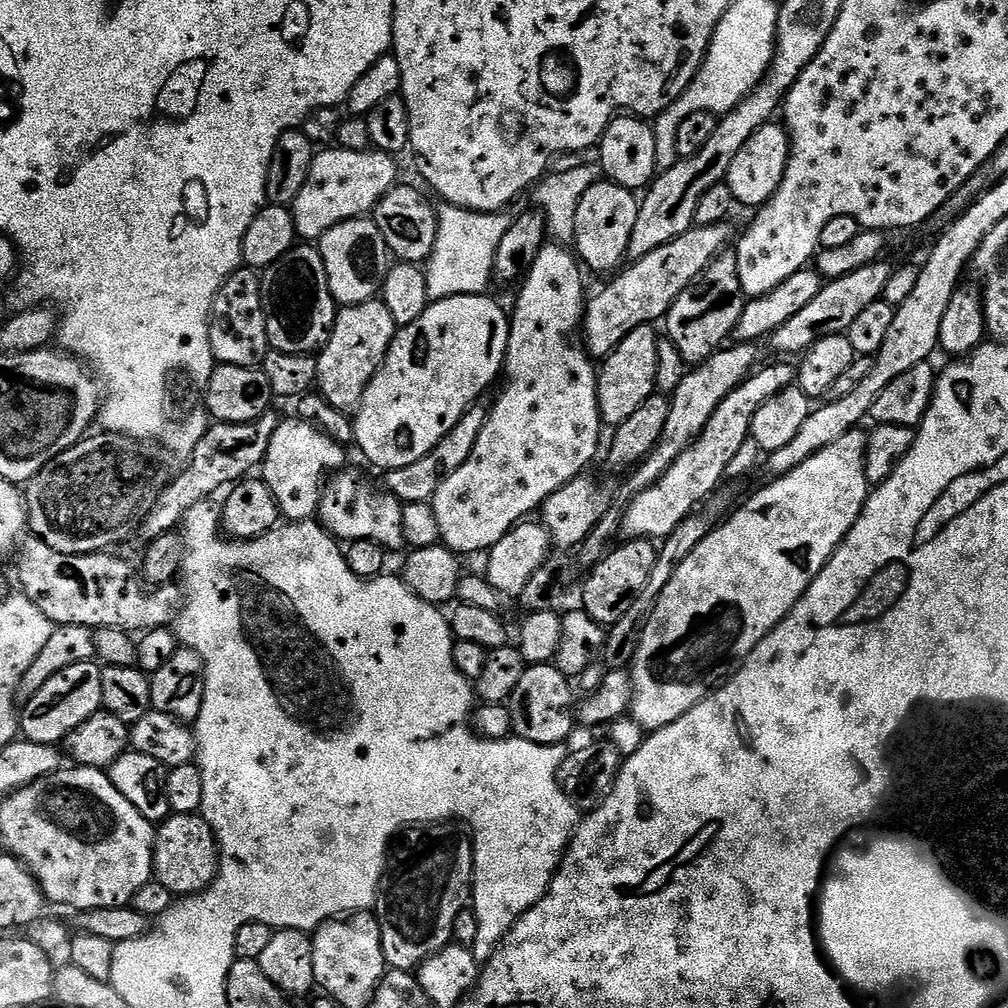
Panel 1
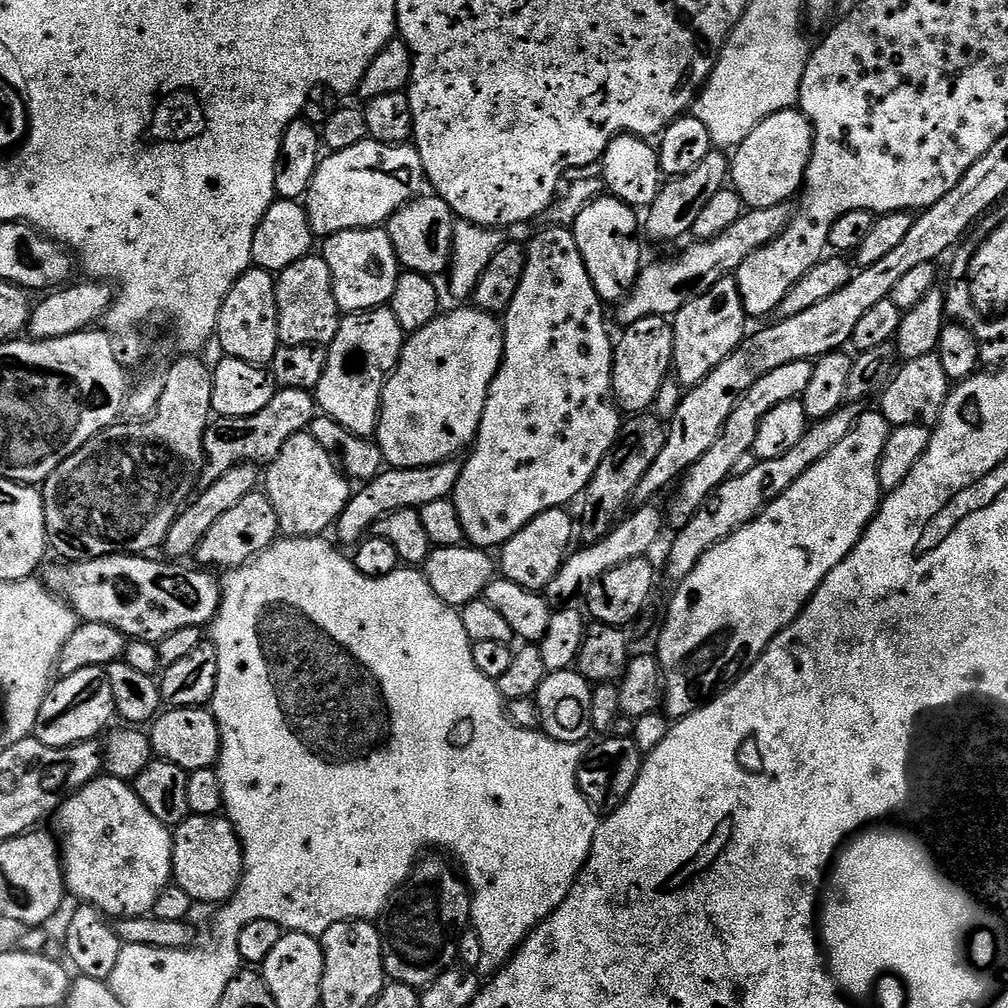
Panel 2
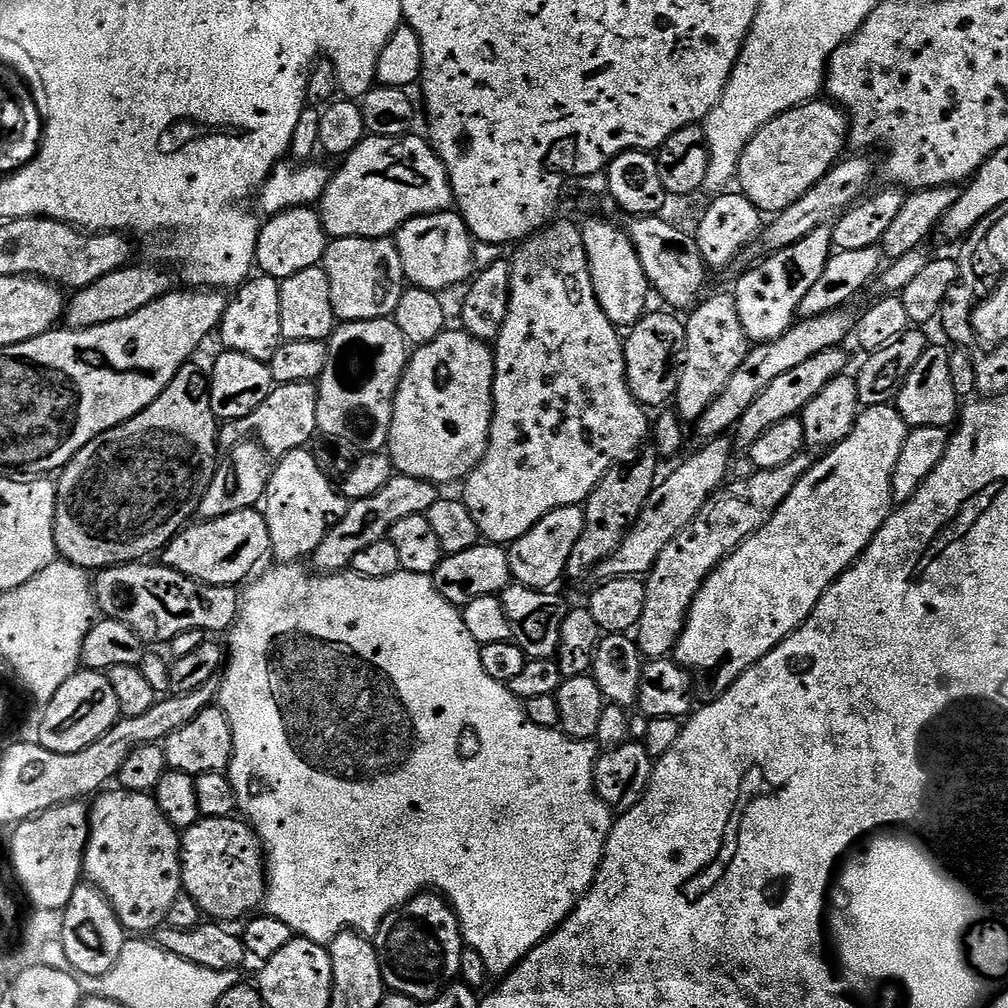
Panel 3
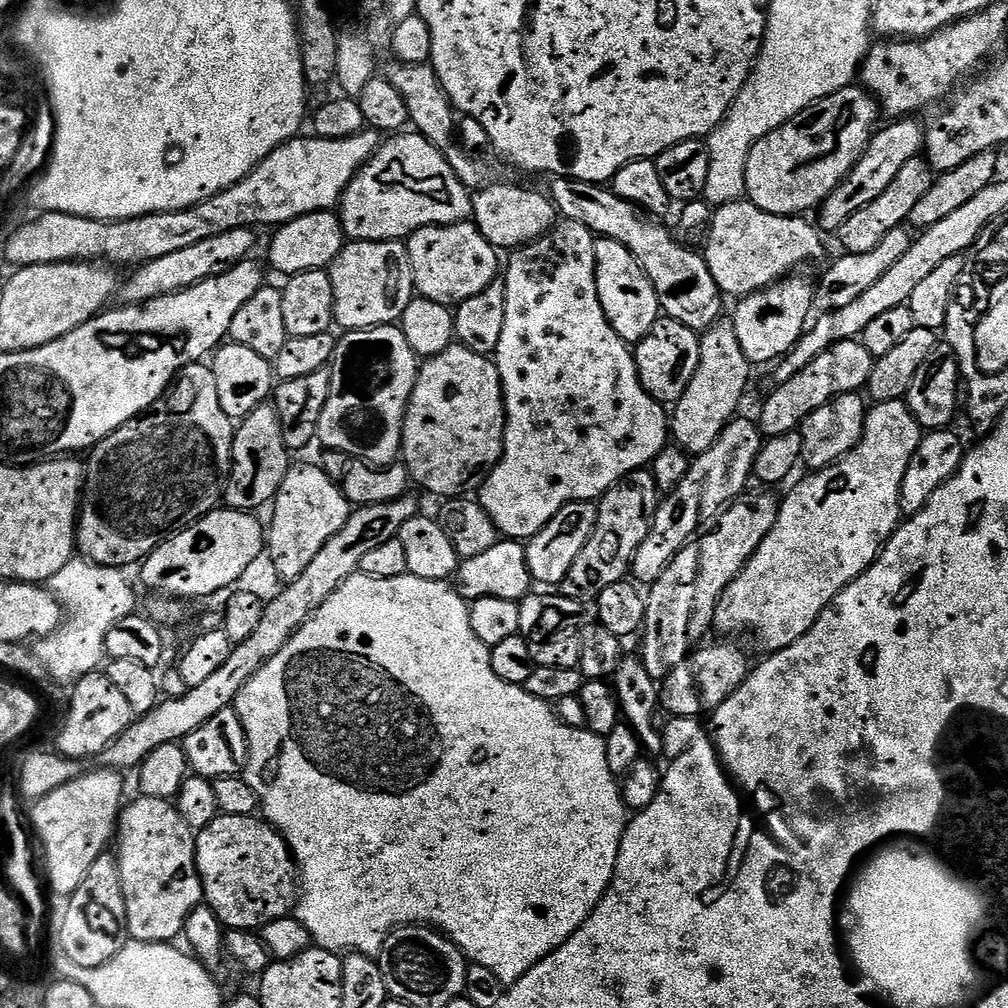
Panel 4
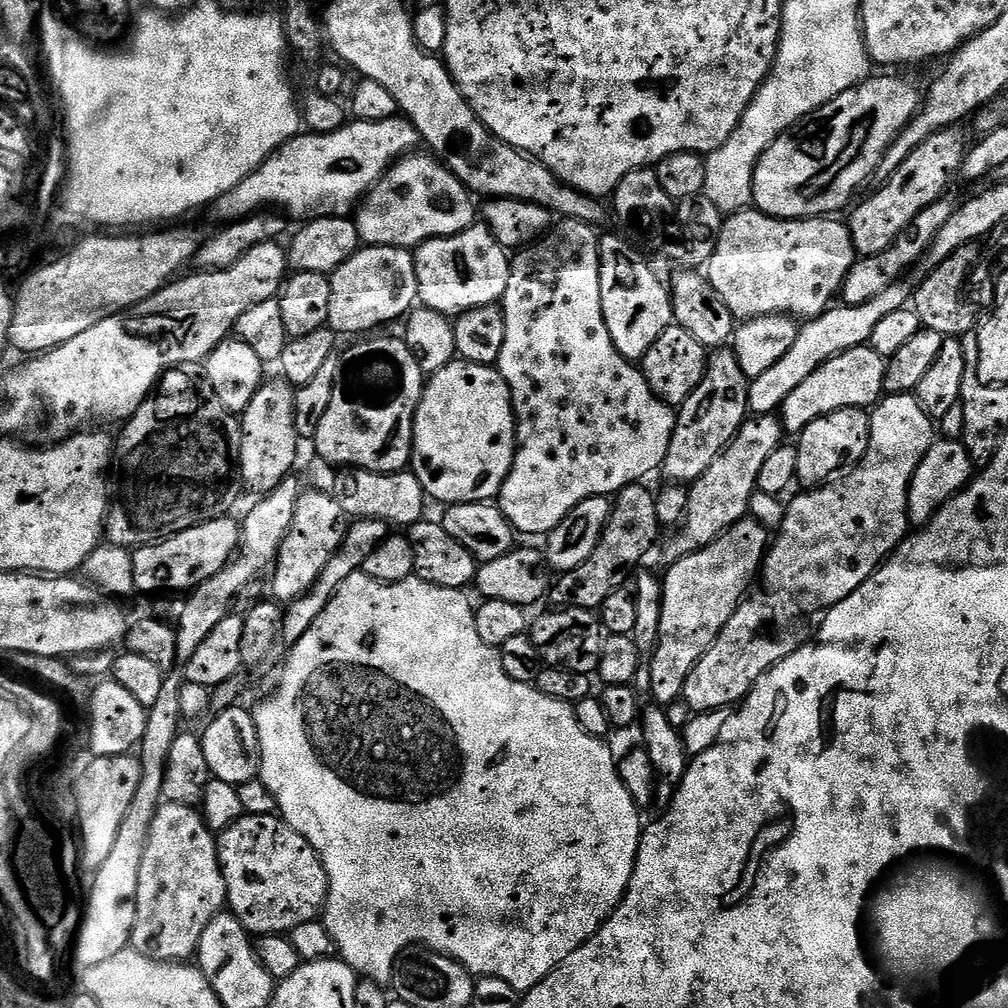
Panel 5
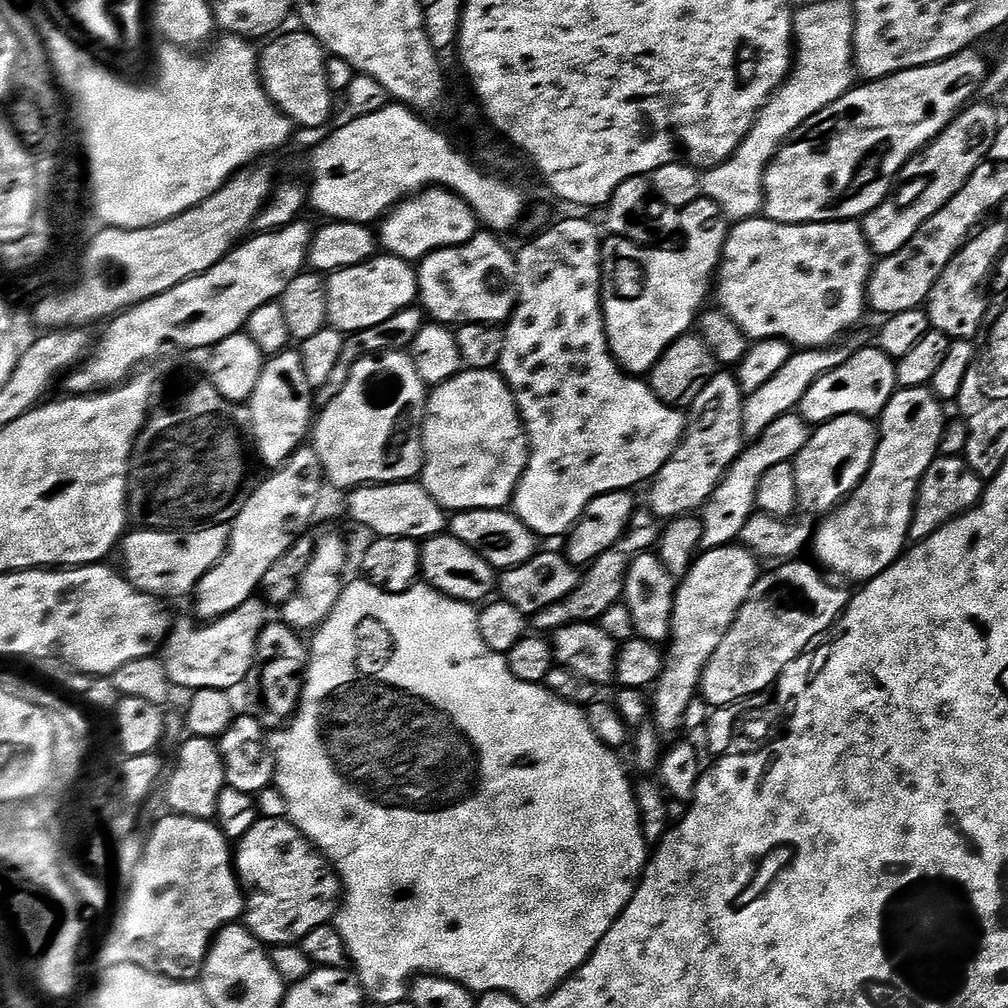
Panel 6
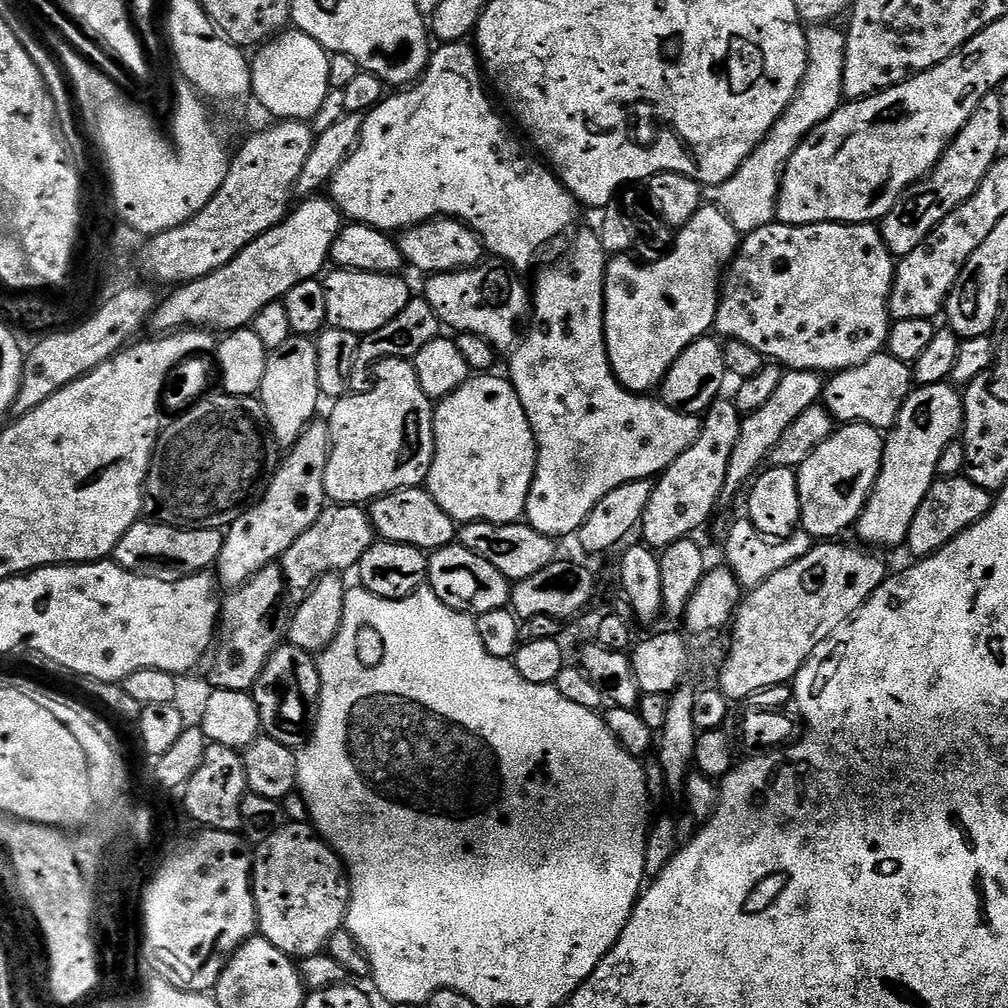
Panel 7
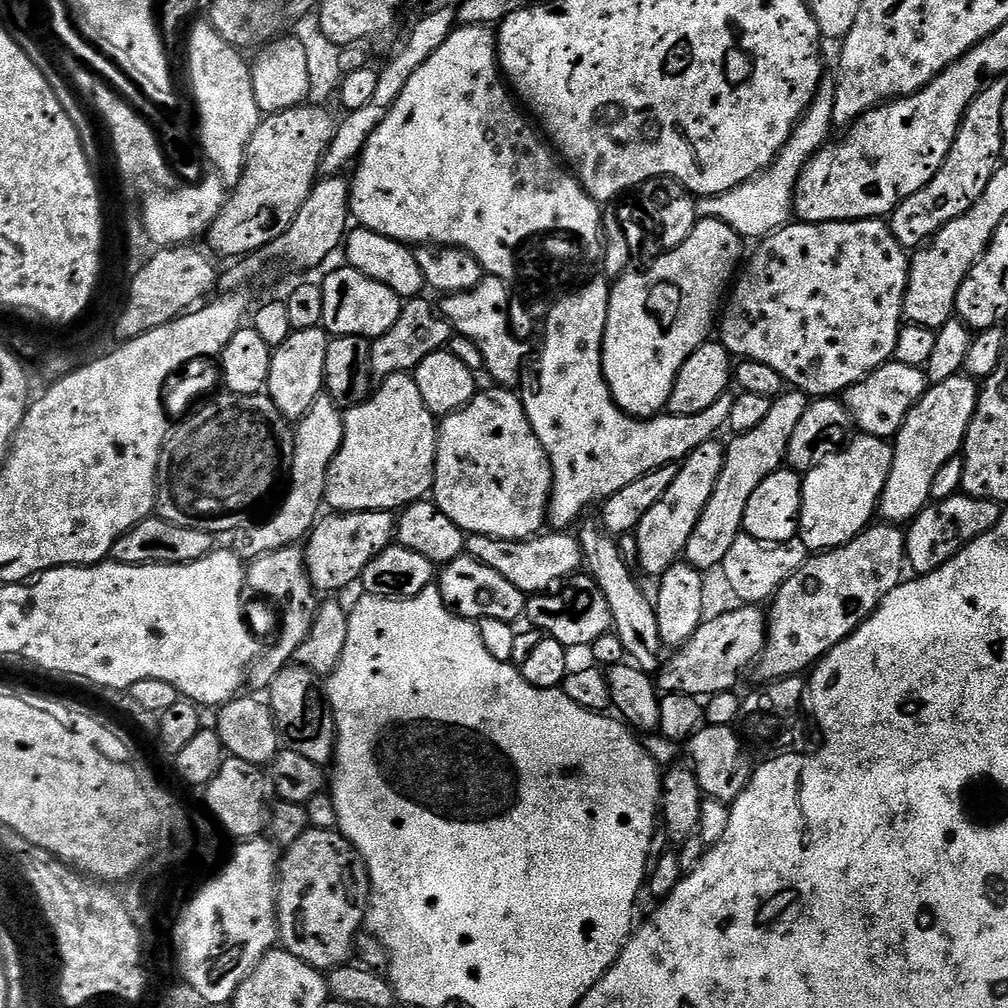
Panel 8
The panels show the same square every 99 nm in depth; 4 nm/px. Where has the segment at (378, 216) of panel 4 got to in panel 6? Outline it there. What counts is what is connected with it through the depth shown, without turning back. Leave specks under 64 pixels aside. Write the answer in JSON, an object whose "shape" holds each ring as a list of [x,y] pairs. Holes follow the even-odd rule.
{"shape":[[[426,188],[399,203],[378,224],[378,244],[387,255],[419,262],[440,248],[453,248],[470,242],[478,231],[476,211],[447,188]]]}

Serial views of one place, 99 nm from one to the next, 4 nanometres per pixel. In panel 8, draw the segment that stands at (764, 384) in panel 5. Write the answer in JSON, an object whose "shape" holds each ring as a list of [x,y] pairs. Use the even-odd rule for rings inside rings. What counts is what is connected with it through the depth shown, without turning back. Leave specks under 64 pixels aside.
{"shape":[[[788,390],[775,397],[770,406],[770,414],[754,426],[754,430],[733,435],[732,441],[727,441],[724,450],[724,469],[718,478],[718,486],[714,486],[714,494],[710,502],[706,502],[706,510],[702,510],[702,518],[698,518],[698,526],[694,534],[690,534],[688,544],[684,547],[687,563],[695,568],[709,570],[719,569],[730,551],[730,546],[738,538],[744,527],[746,506],[750,502],[750,494],[758,490],[759,484],[770,474],[785,467],[788,458],[790,438],[794,438],[794,429],[806,414],[810,400],[799,390]]]}

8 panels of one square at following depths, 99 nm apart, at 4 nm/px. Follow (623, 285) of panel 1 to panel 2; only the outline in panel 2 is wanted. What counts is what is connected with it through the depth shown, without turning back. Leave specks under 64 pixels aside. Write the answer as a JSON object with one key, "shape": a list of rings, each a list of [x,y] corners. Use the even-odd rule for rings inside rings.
{"shape":[[[791,203],[778,206],[766,206],[765,208],[748,208],[741,211],[738,222],[734,226],[726,226],[722,234],[718,234],[709,240],[692,242],[681,256],[673,260],[660,260],[657,264],[645,263],[640,270],[640,277],[634,282],[634,286],[628,291],[628,295],[619,301],[616,316],[621,320],[621,325],[627,326],[638,322],[642,318],[662,316],[675,317],[677,312],[686,306],[695,296],[706,294],[714,282],[733,275],[762,246],[774,242],[784,233],[784,227],[792,221],[794,208]]]}

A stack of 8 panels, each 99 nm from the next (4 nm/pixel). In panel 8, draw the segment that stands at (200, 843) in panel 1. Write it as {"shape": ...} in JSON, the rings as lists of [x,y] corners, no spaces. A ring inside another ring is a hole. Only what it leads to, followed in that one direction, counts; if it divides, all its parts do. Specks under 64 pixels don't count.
{"shape":[[[309,827],[298,842],[287,845],[278,860],[276,923],[283,951],[294,954],[317,970],[331,970],[353,959],[356,935],[368,910],[368,868],[364,860],[339,830]]]}

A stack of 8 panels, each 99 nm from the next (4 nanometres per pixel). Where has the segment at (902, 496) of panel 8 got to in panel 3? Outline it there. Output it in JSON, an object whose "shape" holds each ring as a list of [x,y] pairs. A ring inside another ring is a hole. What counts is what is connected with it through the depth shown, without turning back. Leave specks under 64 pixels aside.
{"shape":[[[892,404],[870,406],[861,411],[860,417],[854,422],[854,430],[850,430],[850,434],[841,444],[835,444],[833,448],[827,449],[827,451],[821,455],[824,457],[822,457],[821,460],[819,457],[819,459],[813,463],[812,468],[798,482],[798,486],[794,486],[794,490],[790,490],[790,498],[786,498],[786,502],[782,502],[782,506],[778,506],[774,518],[770,518],[770,522],[766,522],[766,526],[762,526],[762,530],[758,530],[753,536],[746,538],[746,542],[742,542],[742,546],[738,546],[734,549],[734,551],[732,551],[706,578],[706,582],[698,590],[698,594],[688,610],[688,617],[684,623],[684,629],[676,643],[674,659],[681,668],[691,670],[693,673],[695,673],[694,671],[705,672],[705,674],[708,675],[708,684],[714,690],[713,693],[719,694],[727,690],[747,668],[757,664],[762,657],[766,654],[770,654],[770,650],[777,648],[787,636],[792,632],[797,632],[797,630],[804,625],[806,618],[810,618],[814,606],[818,606],[822,594],[826,594],[828,587],[830,587],[850,565],[856,563],[857,558],[864,552],[864,547],[871,542],[874,538],[874,534],[878,534],[878,530],[884,525],[888,515],[893,512],[892,475],[894,474],[894,465],[898,462],[898,454],[902,454],[902,446],[906,443],[909,431],[909,426],[902,418],[902,414],[898,414],[898,410]]]}

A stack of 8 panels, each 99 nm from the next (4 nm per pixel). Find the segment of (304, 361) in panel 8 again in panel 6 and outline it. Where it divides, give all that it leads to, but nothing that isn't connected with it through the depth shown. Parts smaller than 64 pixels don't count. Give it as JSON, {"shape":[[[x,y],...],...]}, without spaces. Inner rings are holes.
{"shape":[[[285,350],[265,359],[262,378],[258,378],[258,386],[254,386],[254,394],[246,407],[250,417],[251,439],[252,436],[256,439],[256,452],[268,470],[284,465],[309,439],[314,423],[312,396],[314,390],[306,378],[306,370],[302,370],[299,351]]]}

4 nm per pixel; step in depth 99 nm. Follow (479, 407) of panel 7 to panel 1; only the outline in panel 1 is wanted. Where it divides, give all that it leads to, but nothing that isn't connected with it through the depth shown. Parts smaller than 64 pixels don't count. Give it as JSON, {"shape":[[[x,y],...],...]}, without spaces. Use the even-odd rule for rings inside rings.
{"shape":[[[481,294],[478,296],[455,296],[445,300],[433,300],[422,314],[422,318],[403,325],[397,331],[396,337],[392,339],[392,345],[388,347],[384,365],[374,374],[374,378],[366,386],[366,390],[362,394],[362,402],[354,413],[354,427],[356,429],[355,447],[360,447],[361,454],[374,467],[391,470],[393,468],[401,468],[402,466],[411,466],[413,462],[418,462],[418,458],[426,458],[426,454],[430,454],[430,450],[434,450],[434,446],[438,446],[438,442],[442,442],[442,438],[446,438],[446,434],[450,434],[450,430],[454,430],[454,426],[458,426],[458,422],[464,417],[466,410],[479,401],[476,399],[495,382],[496,376],[498,380],[498,377],[503,373],[504,357],[508,355],[510,316],[507,311],[503,312],[490,297],[491,295]]]}

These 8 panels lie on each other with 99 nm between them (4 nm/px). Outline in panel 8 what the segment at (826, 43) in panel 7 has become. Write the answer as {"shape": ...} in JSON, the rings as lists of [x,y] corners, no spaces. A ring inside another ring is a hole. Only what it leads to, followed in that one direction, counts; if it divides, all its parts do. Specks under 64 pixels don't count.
{"shape":[[[828,78],[821,80],[820,89],[816,92],[812,105],[796,123],[796,129],[790,134],[786,146],[782,146],[782,150],[776,155],[776,161],[752,180],[739,184],[734,190],[724,192],[720,196],[703,197],[698,204],[699,215],[710,220],[726,222],[726,226],[733,228],[741,238],[747,238],[749,241],[752,239],[752,242],[772,235],[789,223],[794,216],[798,178],[813,154],[829,143],[833,135],[831,132],[834,132],[832,119],[835,101],[835,83]]]}

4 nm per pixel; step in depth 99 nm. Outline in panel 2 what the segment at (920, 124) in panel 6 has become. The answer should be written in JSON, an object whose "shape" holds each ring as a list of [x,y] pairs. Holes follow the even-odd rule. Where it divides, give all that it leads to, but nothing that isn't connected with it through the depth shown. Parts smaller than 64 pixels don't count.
{"shape":[[[787,108],[778,114],[770,114],[731,153],[730,156],[730,184],[740,195],[741,201],[748,208],[765,208],[787,204],[803,189],[806,166],[810,162],[812,153],[812,124],[803,112],[796,108]]]}

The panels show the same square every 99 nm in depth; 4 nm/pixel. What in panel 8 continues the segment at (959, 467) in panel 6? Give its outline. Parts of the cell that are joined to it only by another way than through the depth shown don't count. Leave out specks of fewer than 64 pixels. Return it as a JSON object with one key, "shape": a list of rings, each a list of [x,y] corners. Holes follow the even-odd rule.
{"shape":[[[957,494],[929,503],[910,521],[906,528],[906,561],[909,569],[913,568],[916,576],[929,576],[938,566],[950,562],[954,554],[958,554],[982,534],[986,534],[1000,520],[1001,505],[986,498],[974,498]]]}

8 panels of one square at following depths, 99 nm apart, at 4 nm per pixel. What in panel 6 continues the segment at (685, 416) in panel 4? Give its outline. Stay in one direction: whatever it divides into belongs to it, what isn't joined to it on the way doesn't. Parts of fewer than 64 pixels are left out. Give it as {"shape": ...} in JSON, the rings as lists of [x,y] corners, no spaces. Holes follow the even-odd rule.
{"shape":[[[728,370],[717,371],[715,376],[708,379],[706,386],[702,386],[702,394],[698,394],[692,407],[687,409],[684,437],[662,470],[658,470],[658,474],[652,477],[647,489],[646,506],[656,515],[657,520],[667,522],[679,516],[699,513],[717,482],[740,457],[746,447],[742,426],[745,395],[735,375]]]}

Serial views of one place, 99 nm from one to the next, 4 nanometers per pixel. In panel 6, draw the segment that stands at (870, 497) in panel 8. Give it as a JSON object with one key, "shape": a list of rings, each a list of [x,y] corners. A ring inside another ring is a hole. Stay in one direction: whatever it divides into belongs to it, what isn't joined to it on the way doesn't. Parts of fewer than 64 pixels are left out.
{"shape":[[[839,416],[819,425],[794,461],[796,503],[801,509],[823,518],[836,511],[866,478],[872,465],[878,428],[867,416]]]}

